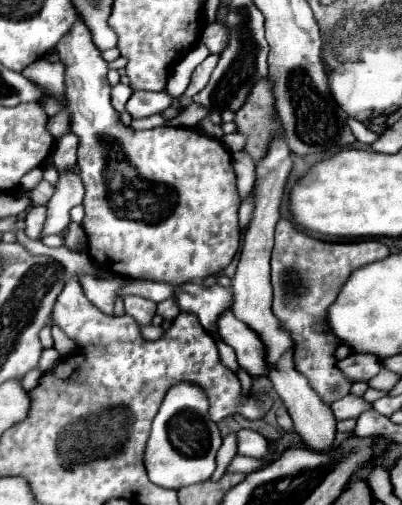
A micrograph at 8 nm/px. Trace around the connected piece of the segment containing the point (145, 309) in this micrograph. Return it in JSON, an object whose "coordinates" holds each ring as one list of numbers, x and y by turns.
{"coordinates":[[127,296,123,298,123,302,125,302,125,314,133,316,139,326,151,324,151,318,155,316,155,306,157,306,155,302,145,300,141,296]]}

